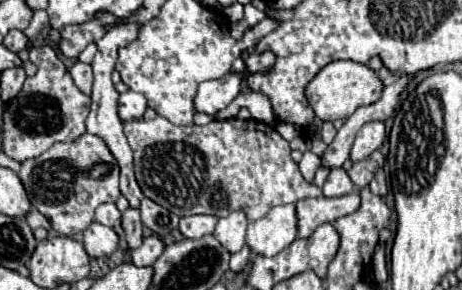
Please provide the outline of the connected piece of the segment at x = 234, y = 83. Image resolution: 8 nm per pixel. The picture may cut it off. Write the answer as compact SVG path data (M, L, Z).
M245 68L241 72L231 70L227 76L219 80L205 80L203 84L199 84L195 96L195 110L211 116L223 110L247 88L247 76L251 76L251 72Z

